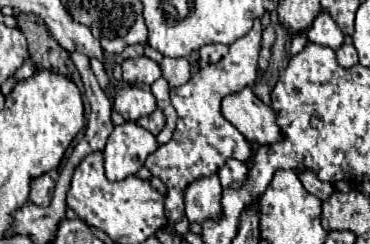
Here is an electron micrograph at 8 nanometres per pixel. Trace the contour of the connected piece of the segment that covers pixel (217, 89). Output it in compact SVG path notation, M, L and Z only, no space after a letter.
M254 20L252 30L230 46L228 56L224 56L216 64L202 68L186 84L170 88L170 100L178 114L174 136L168 144L158 146L158 150L150 154L144 162L144 166L152 172L152 176L158 176L168 188L164 196L164 214L170 224L184 218L184 190L188 184L192 184L202 176L216 174L218 168L224 166L224 160L236 158L246 164L252 158L250 142L222 116L220 102L224 96L236 94L242 88L254 84L258 74L260 36L262 36L260 20Z

